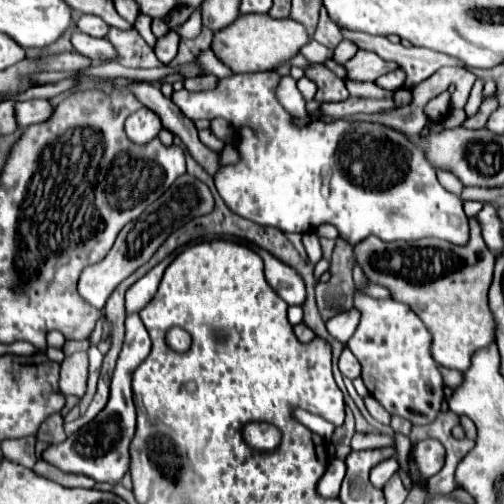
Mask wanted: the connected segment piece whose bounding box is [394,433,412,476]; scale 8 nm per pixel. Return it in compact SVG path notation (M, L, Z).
M400 433L394 434L396 442L396 452L397 452L397 461L400 468L409 476L409 464L408 464L408 455L411 450L412 444L409 440L409 437L404 436Z

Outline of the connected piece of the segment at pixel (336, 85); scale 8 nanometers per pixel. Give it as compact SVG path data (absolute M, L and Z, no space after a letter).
M310 63L304 69L304 75L312 79L318 85L318 91L314 95L316 101L344 101L348 99L348 89L340 77L336 77L330 69L326 69L322 63Z

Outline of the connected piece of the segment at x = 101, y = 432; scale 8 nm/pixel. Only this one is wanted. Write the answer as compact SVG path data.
M136 313L128 315L126 337L124 337L124 345L114 369L108 405L102 409L102 413L98 413L98 417L92 423L72 433L66 441L58 445L48 445L48 449L44 449L42 453L44 461L48 461L50 465L58 467L64 473L80 473L80 475L92 477L94 481L118 483L124 477L124 473L130 467L128 447L136 429L136 409L132 401L132 371L144 361L144 357L148 357L148 353L150 353L150 337L144 323L140 321Z

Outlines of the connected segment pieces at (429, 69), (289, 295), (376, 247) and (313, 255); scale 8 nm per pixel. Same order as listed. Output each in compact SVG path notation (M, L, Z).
M342 29L342 37L356 43L360 49L375 52L388 61L398 63L399 67L406 73L406 80L402 89L412 89L420 81L428 79L436 69L444 65L452 67L464 67L460 61L454 61L454 57L446 57L442 53L434 53L430 49L422 47L404 47L404 45L394 45L386 37L374 37L366 33L354 33L350 29Z
M254 247L254 251L262 257L264 261L264 273L266 273L266 281L270 283L270 287L288 303L288 305L302 305L304 297L306 297L306 289L304 289L304 281L302 277L288 267L286 263L278 261L274 255L266 253L260 247Z
M470 217L470 241L464 247L456 247L456 245L450 245L438 239L386 243L378 237L366 237L354 245L354 259L362 267L368 281L390 289L390 297L394 301L402 301L410 305L410 309L414 309L414 313L424 321L426 329L432 335L430 351L432 351L434 361L438 361L438 365L466 371L470 367L472 353L494 341L496 323L488 307L488 287L492 283L492 269L494 269L496 257L488 251L476 217Z
M306 233L304 237L302 237L302 241L304 241L304 247L306 247L306 251L308 251L308 259L312 261L312 265L316 265L320 259L322 259L322 249L320 249L320 243L318 243L318 237L316 237L316 233Z

